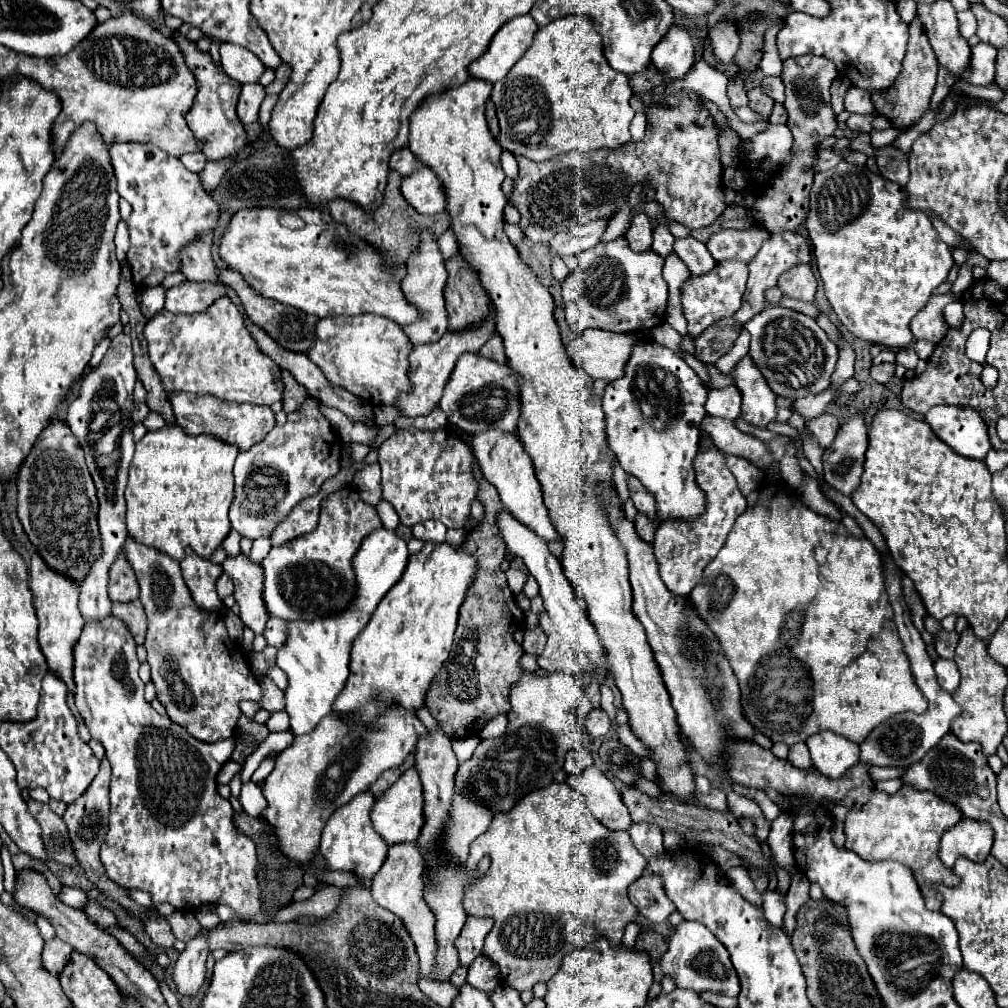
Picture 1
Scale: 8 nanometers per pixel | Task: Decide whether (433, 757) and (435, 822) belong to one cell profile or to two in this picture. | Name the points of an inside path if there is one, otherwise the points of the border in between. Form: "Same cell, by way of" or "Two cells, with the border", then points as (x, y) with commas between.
Same cell, by way of (435, 806)

